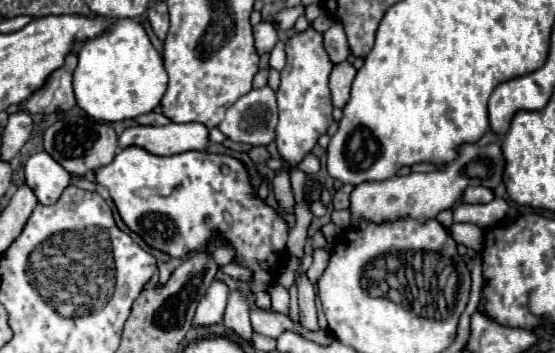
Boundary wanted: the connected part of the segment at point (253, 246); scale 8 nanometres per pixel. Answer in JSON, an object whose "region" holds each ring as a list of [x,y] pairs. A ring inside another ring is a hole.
{"region":[[[130,145],[120,149],[110,165],[96,169],[96,181],[112,195],[124,223],[144,237],[148,245],[166,251],[172,257],[184,257],[190,251],[208,245],[214,231],[222,233],[234,245],[238,253],[236,261],[254,271],[252,289],[258,305],[270,309],[266,285],[282,265],[280,255],[286,249],[288,225],[272,207],[252,193],[248,173],[238,159],[206,151],[186,151],[178,154],[174,163],[162,167],[160,155]],[[172,175],[182,175],[184,183],[168,195],[158,193],[154,185],[166,183]]]}

